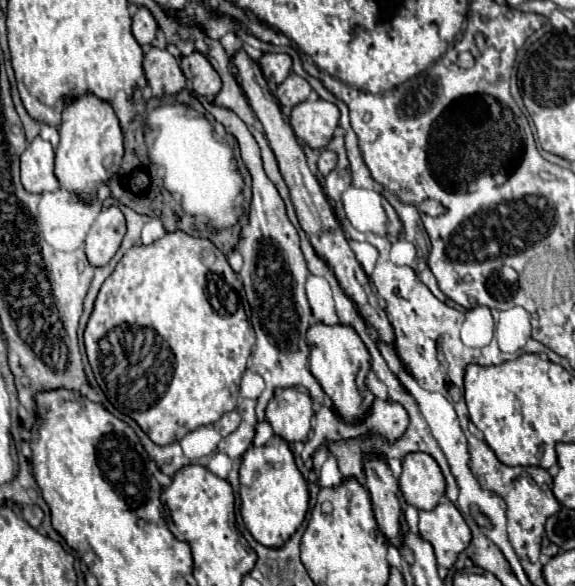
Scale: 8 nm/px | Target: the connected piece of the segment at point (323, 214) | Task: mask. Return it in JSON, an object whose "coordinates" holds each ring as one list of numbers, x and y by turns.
{"coordinates":[[239,52,235,58,233,58,237,70,239,70,239,76,241,76,241,88,247,96,247,102,249,106,253,108,257,120,261,122,263,130,265,130,265,136,269,140,269,146,271,150,275,152,277,156,277,162,279,162,279,170,289,186,289,192,291,192,291,202,297,210,297,216,299,216,299,224,301,228,307,232,311,244,317,248,317,252,325,258,325,262,329,264,329,268,333,270,333,274,337,276,341,288,345,290,345,294,355,302,359,314,363,318,369,320,369,324,373,324,381,338,389,344,389,340,393,340,393,332,389,332,389,320,385,316,385,304,381,304,381,300,377,300,377,296,373,294,371,286,369,286,369,278,367,274,363,272,361,264,357,262,351,246,349,246,349,240,345,238,345,232,337,220,337,216,333,214,331,210,331,204,329,204,329,198,323,194,317,178,313,176,313,172,309,170,309,164,307,164,307,158,303,154,303,148,299,146,295,134,293,134,293,128,289,126,289,120,287,116,283,116,281,112,281,106,277,102,277,98,273,96,273,92,269,92,267,88,267,82,261,74,261,68,251,60,247,58,245,52]]}

